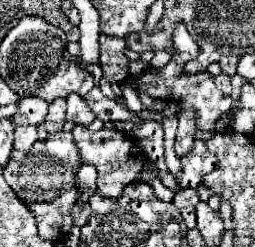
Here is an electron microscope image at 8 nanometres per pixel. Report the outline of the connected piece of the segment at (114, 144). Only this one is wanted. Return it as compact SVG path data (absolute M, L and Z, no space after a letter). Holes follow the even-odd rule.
M76 125L72 129L72 135L74 135L74 141L78 145L82 163L90 163L96 167L96 171L98 171L98 193L104 197L116 197L116 195L120 195L124 185L136 183L136 181L148 181L154 173L158 173L158 169L150 163L150 159L146 155L136 153L130 147L130 143L126 143L124 133L120 133L120 131L104 131L104 129L90 131L84 125ZM140 161L142 161L142 173L136 171Z

